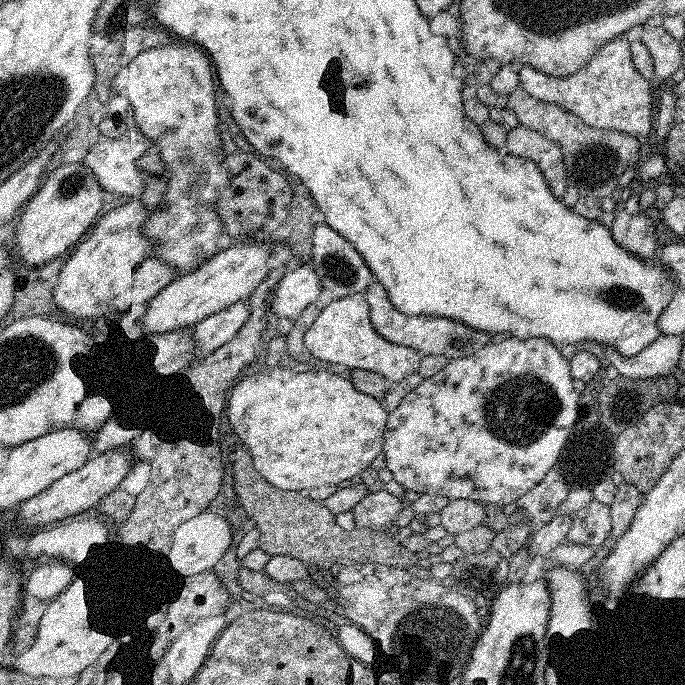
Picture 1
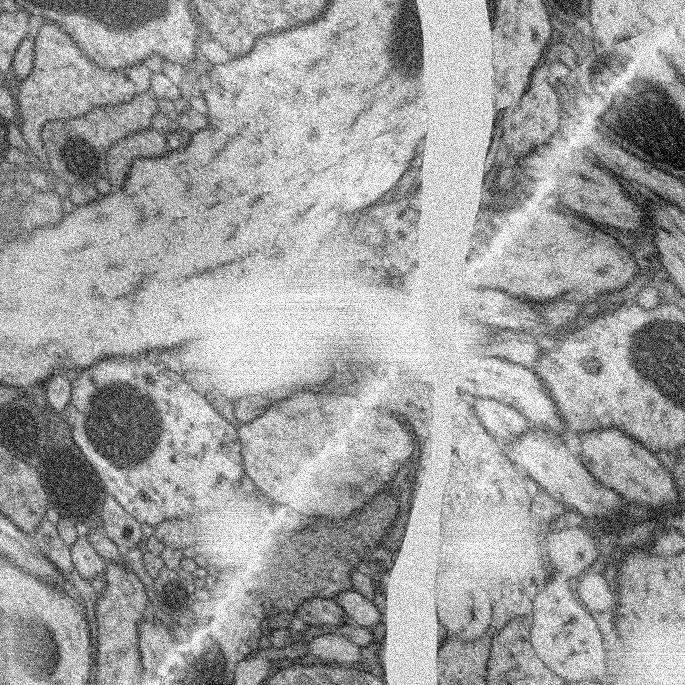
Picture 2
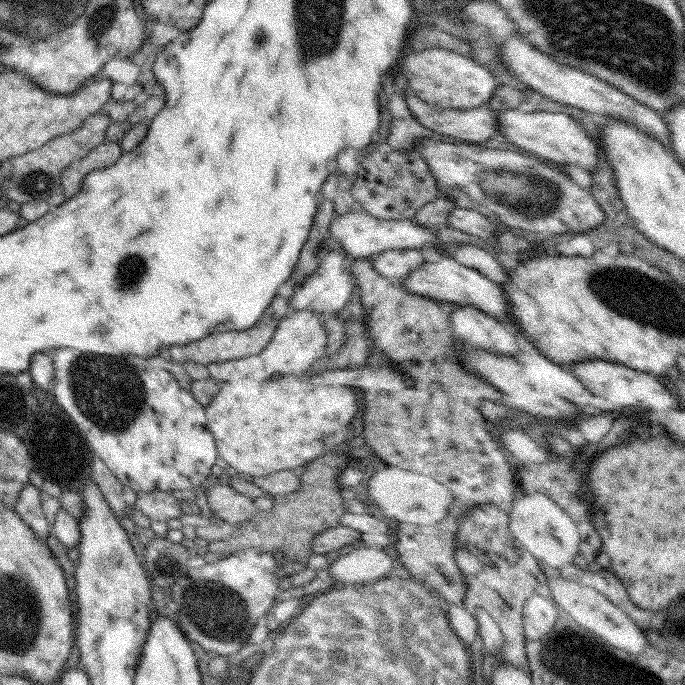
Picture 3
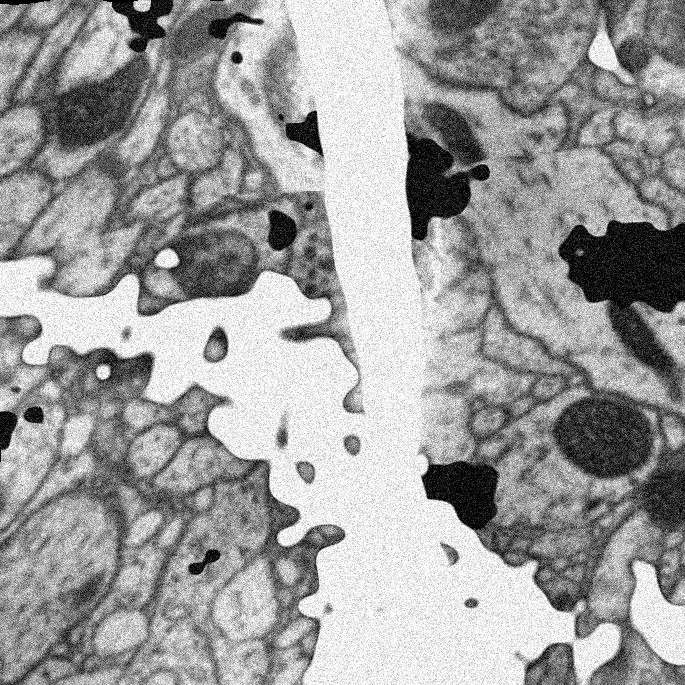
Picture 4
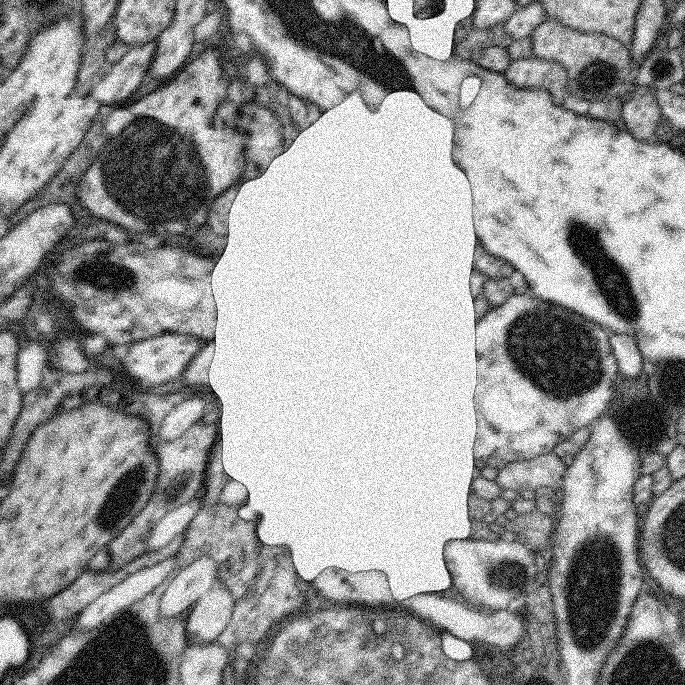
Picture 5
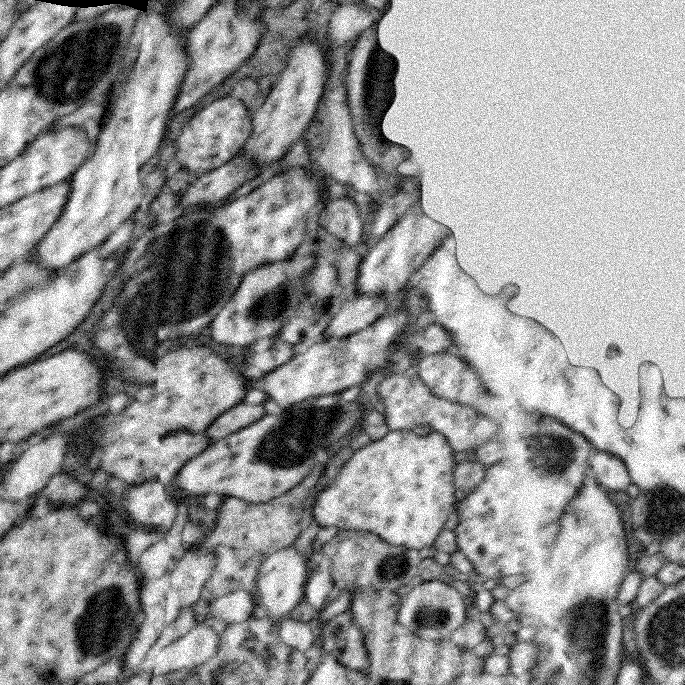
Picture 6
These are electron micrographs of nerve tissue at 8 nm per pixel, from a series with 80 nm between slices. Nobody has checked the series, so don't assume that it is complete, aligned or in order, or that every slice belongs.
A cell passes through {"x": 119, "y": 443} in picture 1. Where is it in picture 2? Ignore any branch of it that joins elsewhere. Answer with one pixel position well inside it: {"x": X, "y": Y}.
{"x": 474, "y": 375}

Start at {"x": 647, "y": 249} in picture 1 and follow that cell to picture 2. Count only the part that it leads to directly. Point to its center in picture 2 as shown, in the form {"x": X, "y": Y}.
{"x": 44, "y": 208}

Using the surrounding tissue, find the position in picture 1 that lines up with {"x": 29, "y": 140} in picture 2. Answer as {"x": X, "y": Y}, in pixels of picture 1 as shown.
{"x": 648, "y": 150}

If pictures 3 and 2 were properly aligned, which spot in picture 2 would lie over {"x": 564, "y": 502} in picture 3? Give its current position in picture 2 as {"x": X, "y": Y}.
{"x": 575, "y": 601}

